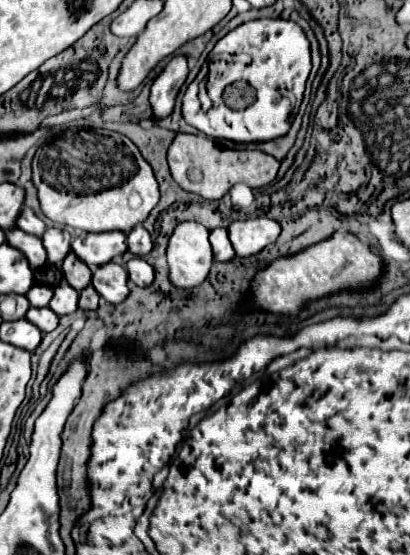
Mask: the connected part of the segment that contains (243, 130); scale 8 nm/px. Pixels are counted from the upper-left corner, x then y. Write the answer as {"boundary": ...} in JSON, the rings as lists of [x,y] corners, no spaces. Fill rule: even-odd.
{"boundary":[[[281,17],[247,21],[229,31],[210,54],[217,55],[217,59],[209,61],[207,73],[207,89],[213,105],[205,113],[199,105],[197,91],[189,87],[181,105],[183,119],[207,137],[229,139],[233,143],[273,141],[287,135],[303,101],[305,81],[311,73],[311,47],[301,25]],[[273,69],[279,69],[279,95]],[[249,87],[255,89],[255,101],[249,97]]]}

